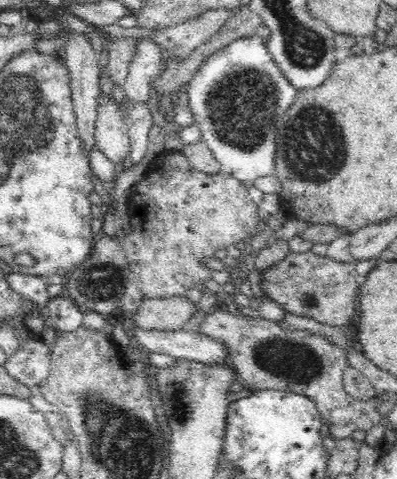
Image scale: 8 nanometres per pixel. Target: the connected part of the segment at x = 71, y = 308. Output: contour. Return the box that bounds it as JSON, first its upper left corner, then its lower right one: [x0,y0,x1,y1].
[48,295,83,332]

